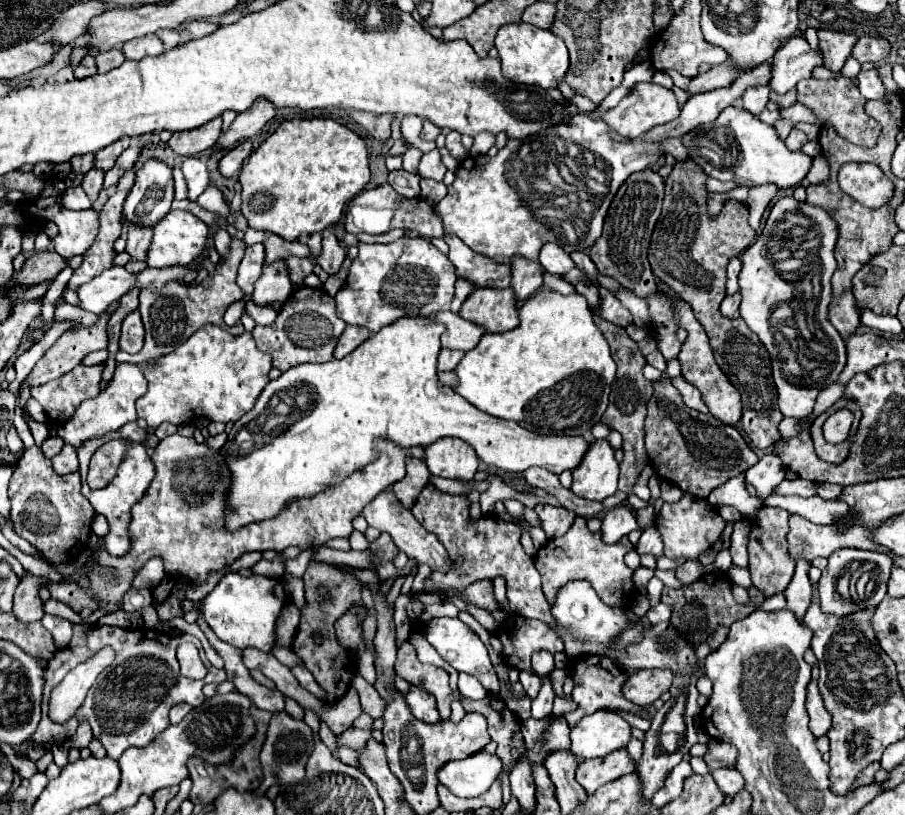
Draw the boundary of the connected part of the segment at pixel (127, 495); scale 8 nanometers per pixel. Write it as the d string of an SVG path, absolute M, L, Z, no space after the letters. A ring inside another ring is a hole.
M126 423L122 429L118 431L110 431L102 437L96 437L96 439L88 439L86 443L82 443L82 447L78 449L78 461L79 461L79 473L81 475L81 491L84 493L84 497L88 497L88 501L92 503L92 507L96 509L96 513L104 515L110 523L110 533L104 537L104 547L110 551L110 555L124 555L128 549L130 549L130 539L128 539L128 523L130 523L130 507L142 499L142 495L146 493L150 481L154 479L154 463L146 451L146 433L142 429L138 429L136 423ZM116 437L128 437L132 441L136 441L138 445L130 449L130 453L126 455L124 463L120 465L118 469L118 475L116 475L116 485L108 485L100 491L90 491L90 487L87 484L87 473L90 463L90 455L94 455L94 451L108 443L110 439L116 439ZM148 483L148 485L144 485Z

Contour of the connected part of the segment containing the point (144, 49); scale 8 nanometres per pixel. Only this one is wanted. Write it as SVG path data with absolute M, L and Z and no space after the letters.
M152 33L152 35L128 41L122 47L122 53L126 55L126 59L138 61L138 59L142 59L146 55L160 55L160 53L164 53L164 47L162 47L162 41Z

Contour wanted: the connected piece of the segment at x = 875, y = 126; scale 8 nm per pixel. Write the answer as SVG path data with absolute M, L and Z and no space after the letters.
M836 77L836 79L828 79L828 81L818 81L818 79L806 79L800 81L796 85L798 89L798 101L804 103L806 107L810 107L812 111L816 111L816 115L820 117L822 123L828 123L838 131L838 135L842 135L844 139L848 139L854 145L860 147L874 147L882 127L878 121L874 121L870 115L866 115L864 109L867 102L866 97L858 91L856 83L852 79L844 79L844 77Z

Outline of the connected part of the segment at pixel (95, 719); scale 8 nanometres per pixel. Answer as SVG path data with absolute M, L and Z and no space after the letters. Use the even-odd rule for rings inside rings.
M76 625L67 647L58 650L50 659L50 675L48 673L44 675L41 721L36 733L32 735L32 741L40 743L40 745L54 745L54 743L66 741L76 733L76 729L82 721L88 721L94 737L98 741L102 741L108 755L112 759L118 759L128 747L150 745L150 741L154 741L154 737L158 737L166 729L166 725L170 725L168 711L172 705L184 701L184 703L198 707L204 703L202 687L206 683L220 683L226 679L226 671L212 667L210 661L204 657L202 643L194 635L186 635L186 633L168 635L168 633L160 633L156 629L142 631L142 629L122 629L122 627L108 625L97 626L87 636L86 631L86 625ZM184 641L192 641L200 651L200 657L208 669L208 675L202 681L192 681L192 679L180 677L176 647ZM106 645L114 647L116 659L114 659L112 667L108 667L102 675L98 675L98 681L88 691L88 705L80 707L78 713L68 723L64 723L64 725L52 723L48 717L50 691L64 679L64 675L70 669L74 669L76 665L86 661Z

